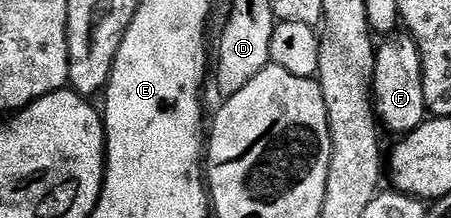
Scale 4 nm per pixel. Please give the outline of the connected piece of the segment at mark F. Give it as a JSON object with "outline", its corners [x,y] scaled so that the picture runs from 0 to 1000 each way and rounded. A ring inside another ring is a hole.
{"outline":[[[867,151],[831,220],[831,330],[823,344],[820,404],[827,422],[829,509],[836,546],[851,587],[880,610],[882,624],[902,619],[925,592],[951,537],[942,482],[942,390],[938,385],[938,284],[933,243],[920,202],[920,174],[900,151]]]}

